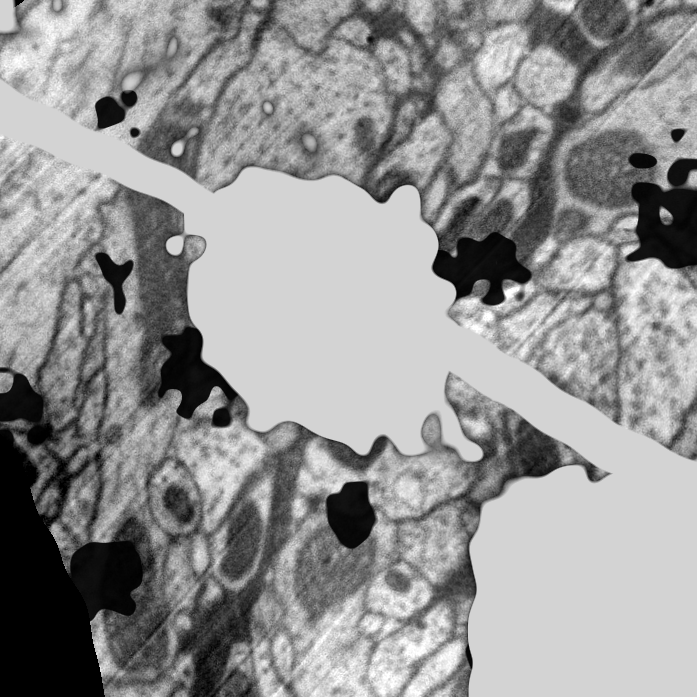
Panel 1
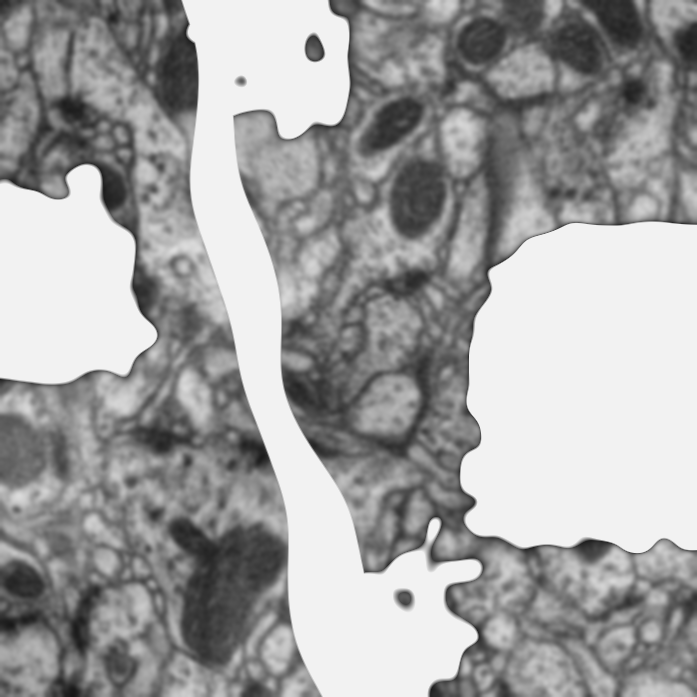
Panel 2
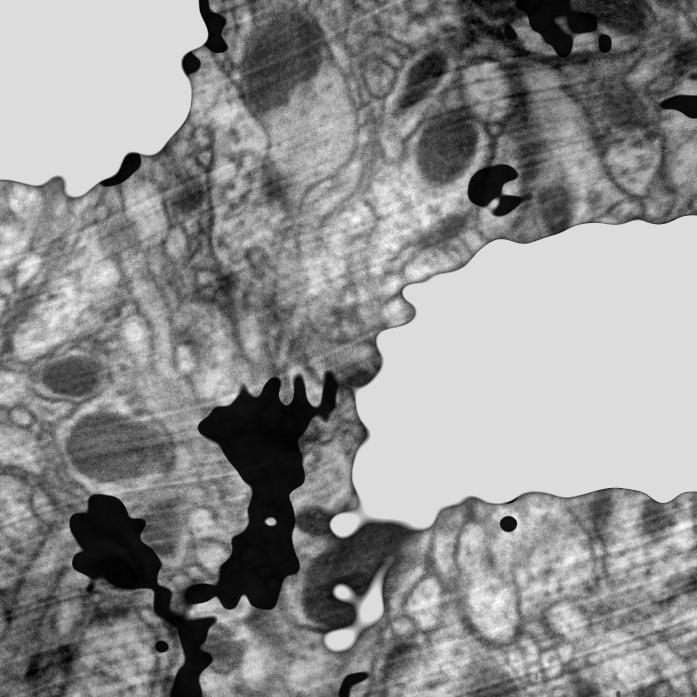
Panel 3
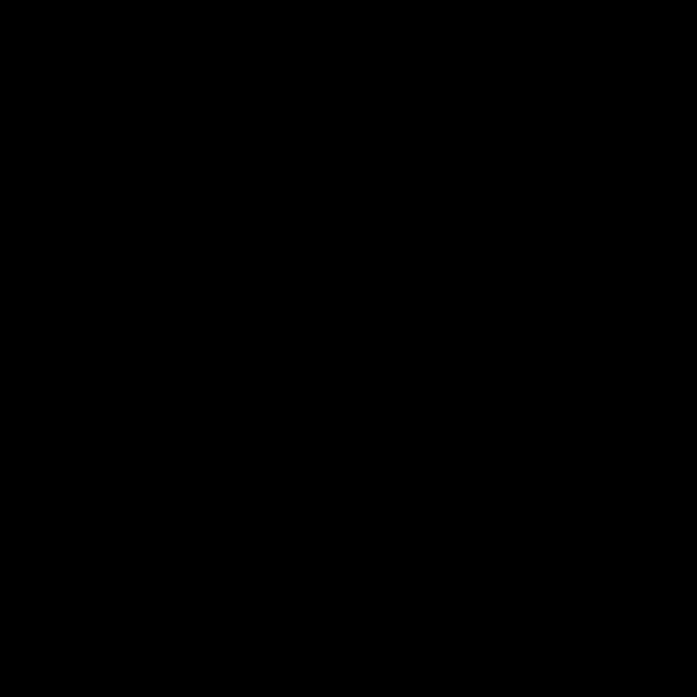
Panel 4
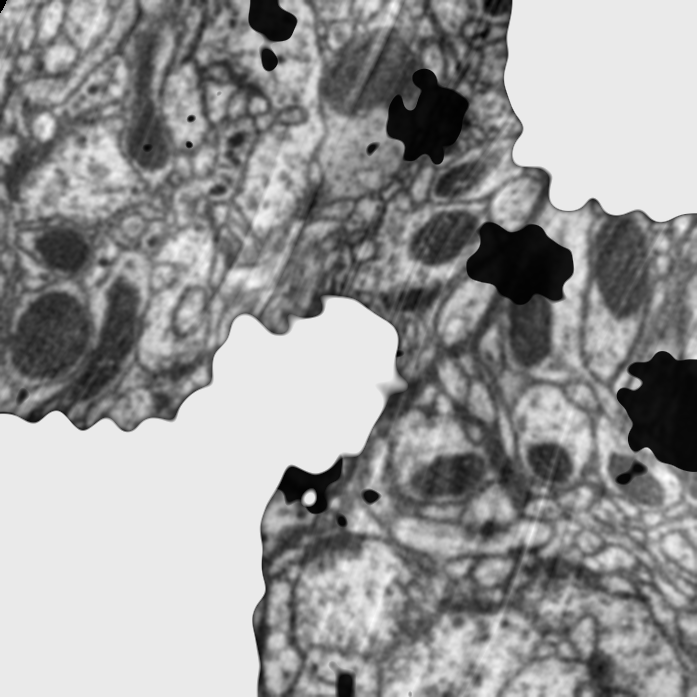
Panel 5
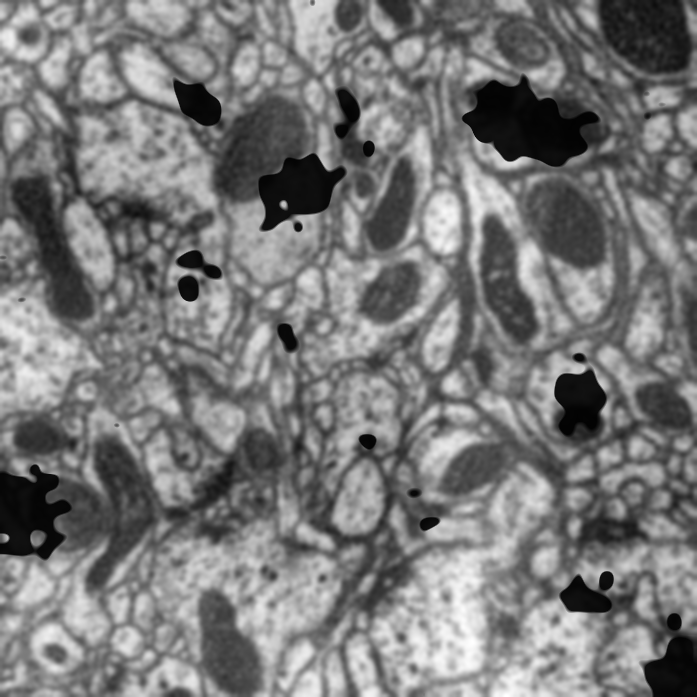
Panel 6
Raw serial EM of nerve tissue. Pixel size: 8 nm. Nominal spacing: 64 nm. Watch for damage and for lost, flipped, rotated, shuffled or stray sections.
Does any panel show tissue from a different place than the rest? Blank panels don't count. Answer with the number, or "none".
1

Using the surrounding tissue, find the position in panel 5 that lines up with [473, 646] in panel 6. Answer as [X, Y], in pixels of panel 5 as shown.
[383, 639]

